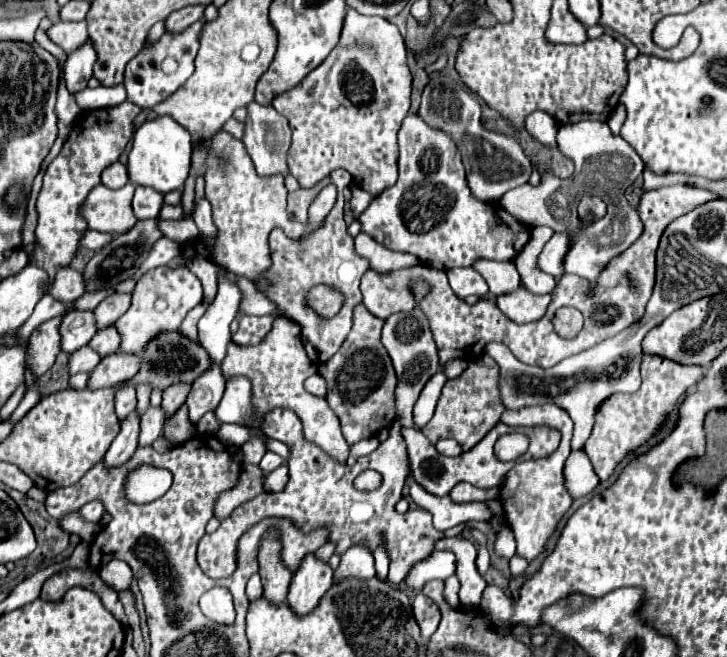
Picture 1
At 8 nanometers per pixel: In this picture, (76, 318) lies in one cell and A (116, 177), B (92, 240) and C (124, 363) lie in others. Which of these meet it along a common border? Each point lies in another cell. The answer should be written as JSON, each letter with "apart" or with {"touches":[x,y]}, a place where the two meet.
{"A":"apart","B":"apart","C":"apart"}

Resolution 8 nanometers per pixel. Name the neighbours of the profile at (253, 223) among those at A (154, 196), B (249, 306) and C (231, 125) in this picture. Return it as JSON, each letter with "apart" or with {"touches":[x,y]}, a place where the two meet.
{"A":"apart","B":{"touches":[246,277]},"C":{"touches":[231,135]}}

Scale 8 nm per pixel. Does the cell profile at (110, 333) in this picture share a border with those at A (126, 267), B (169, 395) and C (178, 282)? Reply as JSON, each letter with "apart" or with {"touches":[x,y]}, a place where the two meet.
{"A":"apart","B":"apart","C":{"touches":[119,335]}}

